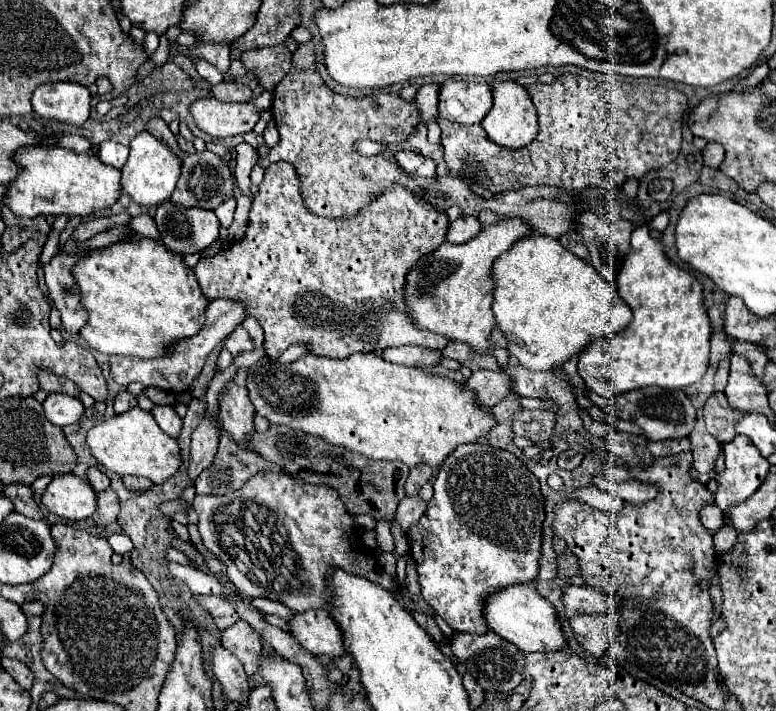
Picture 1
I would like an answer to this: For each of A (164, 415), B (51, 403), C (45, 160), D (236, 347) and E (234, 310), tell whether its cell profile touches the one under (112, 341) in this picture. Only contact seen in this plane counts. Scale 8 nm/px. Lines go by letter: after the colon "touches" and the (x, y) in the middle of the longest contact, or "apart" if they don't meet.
A: apart
B: apart
C: apart
D: apart
E: touches (170, 349)

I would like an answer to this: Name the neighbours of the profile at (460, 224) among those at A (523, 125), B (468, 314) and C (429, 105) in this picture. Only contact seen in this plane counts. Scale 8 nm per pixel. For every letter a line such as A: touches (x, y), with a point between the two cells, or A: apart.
A: apart
B: touches (466, 241)
C: apart

